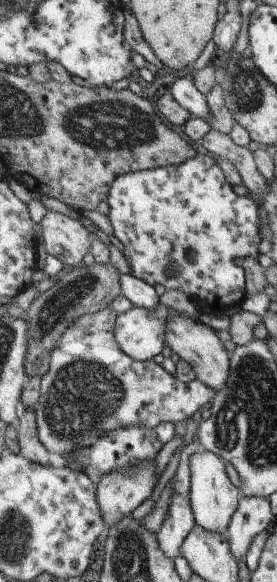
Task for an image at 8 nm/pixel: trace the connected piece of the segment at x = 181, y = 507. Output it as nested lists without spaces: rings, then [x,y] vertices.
[[[186,458],[180,462],[178,472],[172,476],[175,486],[175,497],[171,502],[167,519],[157,532],[158,542],[166,556],[171,559],[181,556],[181,548],[190,534],[198,526],[189,500],[191,494],[191,460]]]

